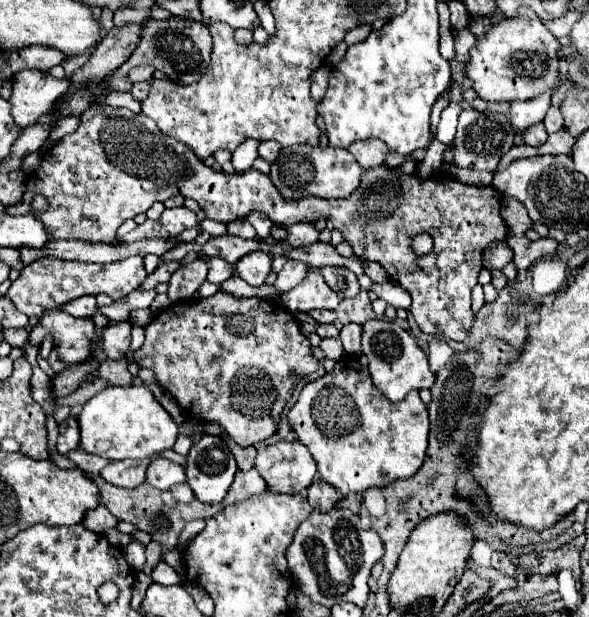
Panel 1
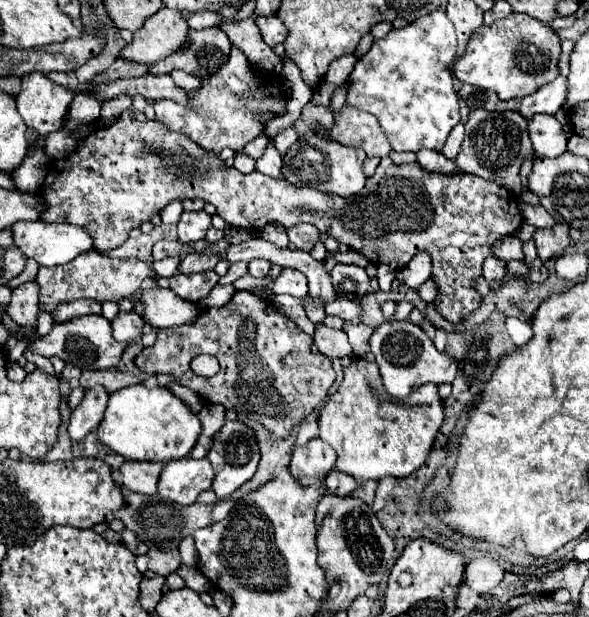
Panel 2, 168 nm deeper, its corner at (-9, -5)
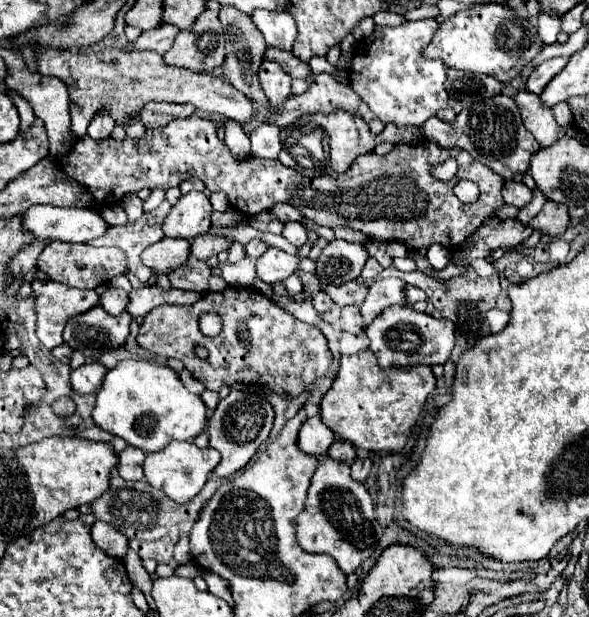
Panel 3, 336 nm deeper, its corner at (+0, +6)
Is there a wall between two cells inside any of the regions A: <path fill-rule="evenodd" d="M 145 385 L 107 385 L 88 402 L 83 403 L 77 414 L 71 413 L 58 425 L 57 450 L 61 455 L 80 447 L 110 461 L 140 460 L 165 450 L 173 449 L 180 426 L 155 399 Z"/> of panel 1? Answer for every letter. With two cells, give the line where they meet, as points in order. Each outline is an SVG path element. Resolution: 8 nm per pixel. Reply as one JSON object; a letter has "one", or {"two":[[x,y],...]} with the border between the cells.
{"A":{"two":[[77,414],[79,430],[80,446]]}}

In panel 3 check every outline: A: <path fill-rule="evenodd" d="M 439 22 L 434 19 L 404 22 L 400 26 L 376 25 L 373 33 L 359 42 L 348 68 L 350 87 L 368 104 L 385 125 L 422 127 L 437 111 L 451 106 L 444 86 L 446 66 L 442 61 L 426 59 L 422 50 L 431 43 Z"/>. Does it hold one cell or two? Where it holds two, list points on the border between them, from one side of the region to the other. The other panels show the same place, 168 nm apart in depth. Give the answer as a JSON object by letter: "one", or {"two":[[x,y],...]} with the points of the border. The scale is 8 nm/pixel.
{"A":"one"}

